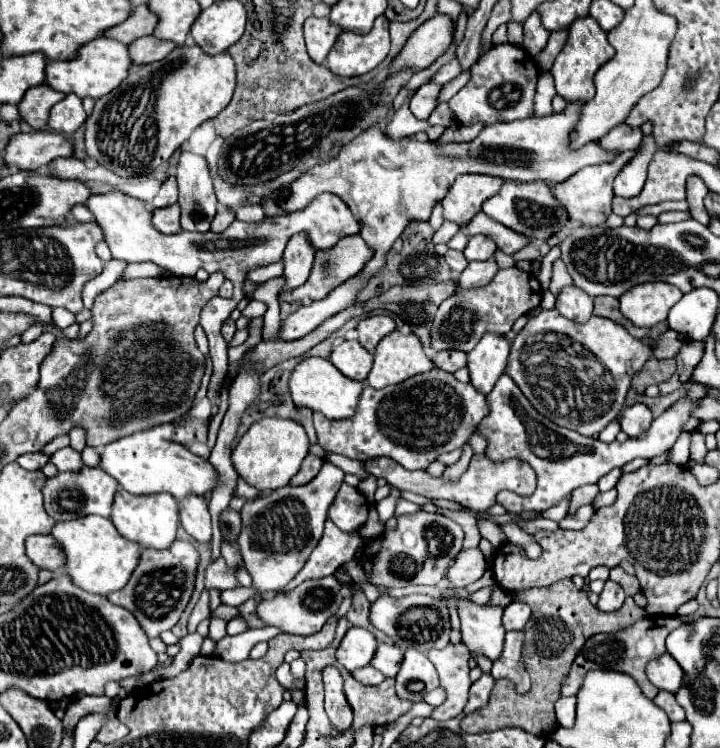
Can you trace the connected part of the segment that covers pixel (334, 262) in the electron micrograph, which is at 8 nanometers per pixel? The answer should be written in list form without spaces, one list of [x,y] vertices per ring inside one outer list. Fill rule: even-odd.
[[[346,236],[344,240],[340,240],[340,244],[336,244],[336,248],[332,252],[316,252],[314,268],[312,268],[312,274],[306,280],[306,284],[300,286],[300,288],[296,288],[296,292],[282,292],[280,300],[286,300],[286,302],[296,302],[296,300],[304,300],[304,298],[320,300],[320,298],[328,296],[334,288],[338,288],[340,284],[344,284],[346,280],[354,278],[364,268],[364,264],[372,258],[372,254],[374,252],[362,240],[362,236]]]

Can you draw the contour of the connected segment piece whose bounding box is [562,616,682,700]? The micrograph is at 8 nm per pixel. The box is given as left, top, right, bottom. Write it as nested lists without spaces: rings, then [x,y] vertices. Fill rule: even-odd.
[[[648,616],[640,622],[636,622],[636,626],[628,628],[624,632],[616,632],[614,636],[604,636],[604,634],[592,636],[578,652],[568,676],[562,680],[562,696],[576,696],[576,692],[580,690],[580,682],[584,680],[588,670],[618,670],[618,672],[630,674],[642,688],[644,696],[654,700],[658,694],[658,688],[646,678],[646,672],[644,672],[646,664],[666,652],[666,646],[664,646],[666,636],[680,624],[682,624],[682,620],[678,616],[670,616],[670,618],[668,616]]]

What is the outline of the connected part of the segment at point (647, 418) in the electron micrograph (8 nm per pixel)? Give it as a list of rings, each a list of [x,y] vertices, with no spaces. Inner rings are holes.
[[[636,402],[620,412],[618,422],[628,436],[640,436],[640,432],[646,432],[648,426],[652,424],[652,414],[646,404]]]

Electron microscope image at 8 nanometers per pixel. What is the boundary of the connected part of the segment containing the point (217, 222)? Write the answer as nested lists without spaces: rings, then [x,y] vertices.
[[[222,210],[222,212],[218,212],[216,218],[214,218],[214,222],[212,222],[212,232],[226,230],[234,220],[236,220],[236,212],[234,210]]]

